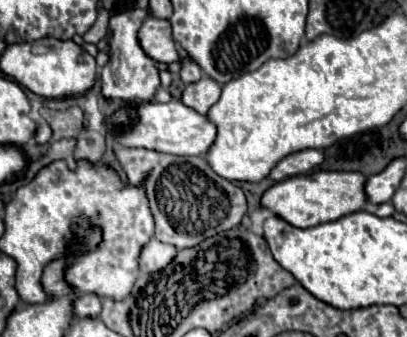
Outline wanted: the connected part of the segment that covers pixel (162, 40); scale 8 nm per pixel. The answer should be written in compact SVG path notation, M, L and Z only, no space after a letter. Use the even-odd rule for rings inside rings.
M147 16L143 26L139 28L139 44L143 52L155 62L177 62L179 54L171 36L171 24L167 20L159 20Z

